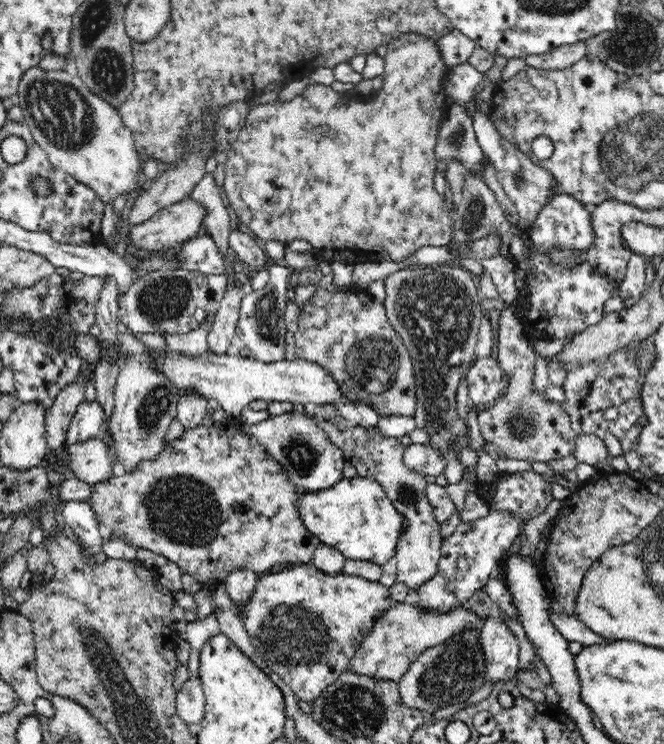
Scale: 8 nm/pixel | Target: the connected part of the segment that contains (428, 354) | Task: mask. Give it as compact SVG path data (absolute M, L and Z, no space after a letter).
M435 264L417 270L400 270L390 274L386 286L385 310L398 336L410 353L417 381L416 426L430 435L428 444L446 455L450 440L459 435L464 468L473 467L476 449L468 449L463 439L465 427L456 415L456 394L466 371L476 361L478 330L482 326L481 294L469 271L460 266Z

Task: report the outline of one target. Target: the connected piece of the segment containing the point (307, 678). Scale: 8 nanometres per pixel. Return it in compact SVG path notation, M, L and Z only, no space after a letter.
M307 563L280 567L260 575L252 600L242 610L242 622L252 637L258 656L284 679L299 700L312 705L328 686L346 672L349 660L354 658L362 641L394 604L389 587L380 582L370 582L346 573L324 574L311 563Z

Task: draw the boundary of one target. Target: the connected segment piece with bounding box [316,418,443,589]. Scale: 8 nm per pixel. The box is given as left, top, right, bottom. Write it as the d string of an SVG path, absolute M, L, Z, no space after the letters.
M318 418L316 423L341 448L345 462L356 468L359 477L372 478L382 485L393 503L394 510L404 518L404 528L398 537L394 553L394 559L397 561L397 582L417 589L425 580L436 574L443 539L440 533L441 523L434 515L434 506L426 495L426 486L429 484L425 476L410 469L404 462L408 445L403 444L398 437L380 433L376 426L350 424L345 430L340 430L332 421Z

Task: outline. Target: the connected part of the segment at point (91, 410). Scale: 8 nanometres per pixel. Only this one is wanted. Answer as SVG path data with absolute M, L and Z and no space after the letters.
M85 400L74 413L63 446L68 448L68 446L74 446L78 442L99 438L103 430L103 420L104 411L99 403L88 403Z

